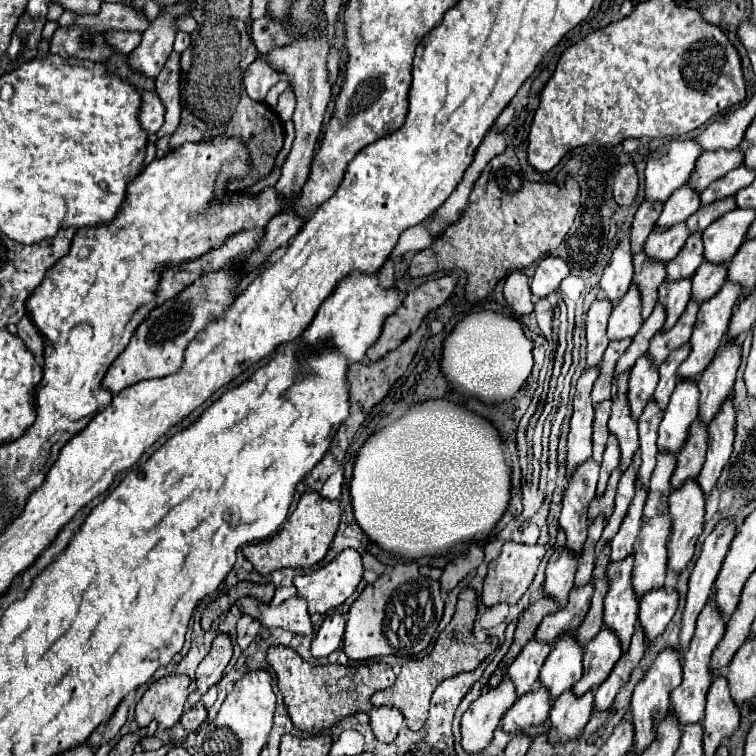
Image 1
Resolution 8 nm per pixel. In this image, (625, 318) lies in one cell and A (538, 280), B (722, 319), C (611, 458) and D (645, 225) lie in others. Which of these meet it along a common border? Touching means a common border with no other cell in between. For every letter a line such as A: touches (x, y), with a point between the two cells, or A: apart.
A: apart
B: apart
C: apart
D: apart

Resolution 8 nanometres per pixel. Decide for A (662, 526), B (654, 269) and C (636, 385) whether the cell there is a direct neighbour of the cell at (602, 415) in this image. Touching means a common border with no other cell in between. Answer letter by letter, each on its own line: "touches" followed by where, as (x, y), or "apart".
A: apart
B: apart
C: apart

